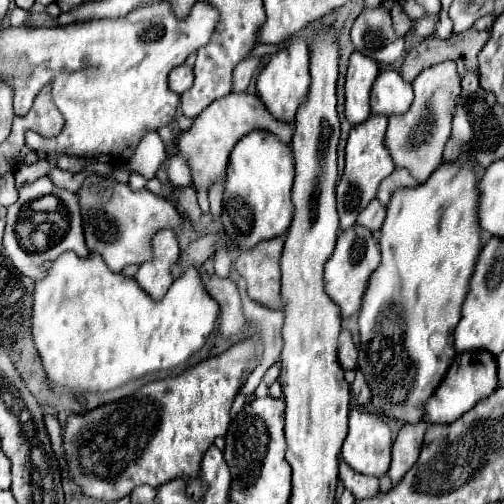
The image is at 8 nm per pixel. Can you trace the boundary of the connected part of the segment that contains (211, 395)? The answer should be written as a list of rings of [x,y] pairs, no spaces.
[[[246,339],[246,341],[232,345],[222,355],[216,355],[216,357],[210,357],[198,363],[196,367],[184,371],[178,377],[172,377],[172,379],[168,377],[168,379],[146,383],[136,393],[120,401],[104,403],[86,413],[72,413],[64,427],[62,447],[64,447],[66,461],[68,461],[68,467],[70,467],[70,473],[76,485],[80,485],[84,495],[92,499],[114,503],[130,495],[134,487],[138,485],[146,483],[152,487],[160,487],[172,479],[186,477],[186,479],[192,479],[188,487],[190,497],[200,497],[206,491],[206,487],[200,483],[202,457],[206,449],[214,443],[214,439],[228,431],[228,425],[230,425],[228,411],[238,389],[242,387],[242,373],[248,367],[254,353],[256,353],[254,341]]]

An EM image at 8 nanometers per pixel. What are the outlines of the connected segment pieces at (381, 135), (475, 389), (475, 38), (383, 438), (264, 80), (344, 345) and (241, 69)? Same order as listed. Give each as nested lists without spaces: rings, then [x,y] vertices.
[[[370,115],[368,121],[362,121],[352,127],[348,145],[346,145],[346,167],[336,187],[336,199],[338,199],[338,213],[340,213],[340,229],[348,229],[356,223],[358,213],[376,197],[378,185],[382,179],[386,179],[394,171],[392,157],[386,149],[386,127],[388,117],[374,117]]]
[[[474,351],[474,353],[460,353],[454,359],[454,365],[448,369],[444,381],[436,389],[436,393],[426,403],[426,423],[454,423],[466,411],[470,411],[478,401],[486,399],[494,393],[498,385],[498,369],[496,357],[488,351]]]
[[[474,27],[466,33],[454,33],[448,39],[430,35],[408,51],[400,73],[406,77],[406,81],[414,81],[422,69],[442,63],[444,59],[452,59],[458,65],[458,73],[464,75],[466,69],[476,69],[476,57],[486,45],[488,37],[488,31],[478,31]]]
[[[352,407],[348,437],[342,445],[344,461],[358,473],[382,477],[390,469],[390,453],[392,453],[392,433],[390,433],[390,427],[384,423],[384,417],[366,407]]]
[[[292,39],[286,47],[282,47],[282,49],[268,61],[268,65],[266,65],[266,67],[262,69],[262,73],[258,75],[258,81],[256,81],[258,95],[260,95],[262,103],[266,105],[266,109],[272,113],[272,117],[276,117],[278,121],[294,123],[296,109],[298,109],[298,107],[302,105],[302,101],[306,99],[308,87],[310,87],[308,63],[310,63],[308,45],[306,45],[302,39]]]
[[[342,331],[340,339],[338,339],[338,361],[344,369],[354,369],[356,367],[356,357],[358,357],[358,349],[354,345],[354,339],[350,335],[350,331]]]
[[[246,57],[234,71],[234,91],[244,91],[256,71],[256,67],[260,65],[260,57]]]

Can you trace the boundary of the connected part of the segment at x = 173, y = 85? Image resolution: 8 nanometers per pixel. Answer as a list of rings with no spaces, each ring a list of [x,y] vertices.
[[[182,63],[182,65],[178,65],[178,67],[174,67],[170,71],[170,77],[168,79],[170,79],[170,89],[172,91],[184,93],[186,89],[190,89],[190,85],[194,81],[194,71],[186,63]]]

